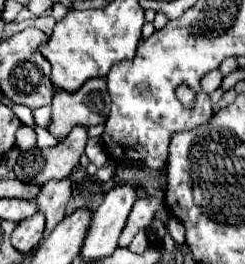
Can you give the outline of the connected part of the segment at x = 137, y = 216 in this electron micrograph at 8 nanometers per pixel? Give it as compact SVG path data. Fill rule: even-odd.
M153 196L139 198L129 214L125 228L123 228L123 234L119 238L119 246L127 246L139 230L147 230L147 226L153 222L155 214L161 208L163 208L163 200L159 200L159 198L153 198Z

